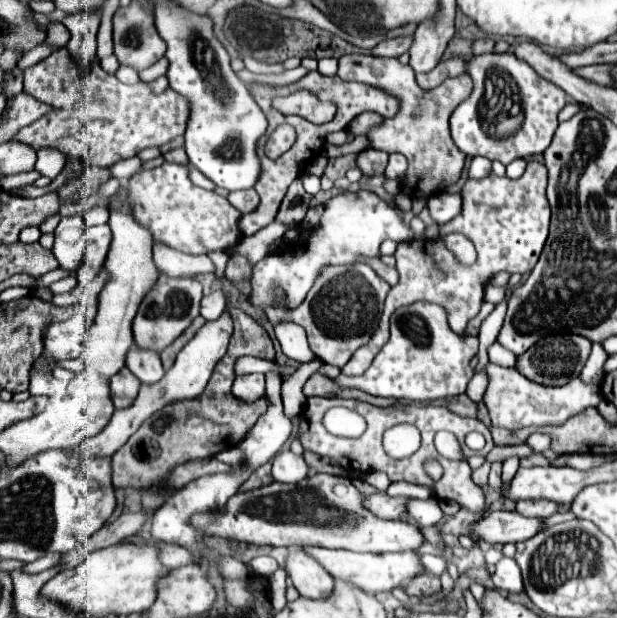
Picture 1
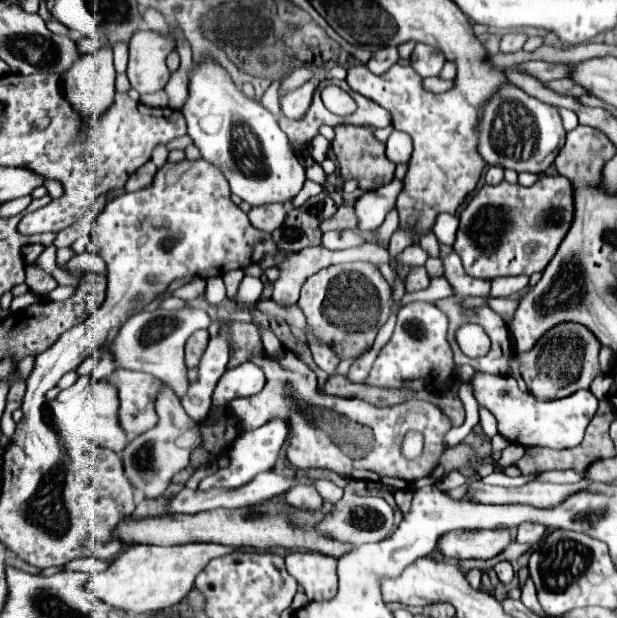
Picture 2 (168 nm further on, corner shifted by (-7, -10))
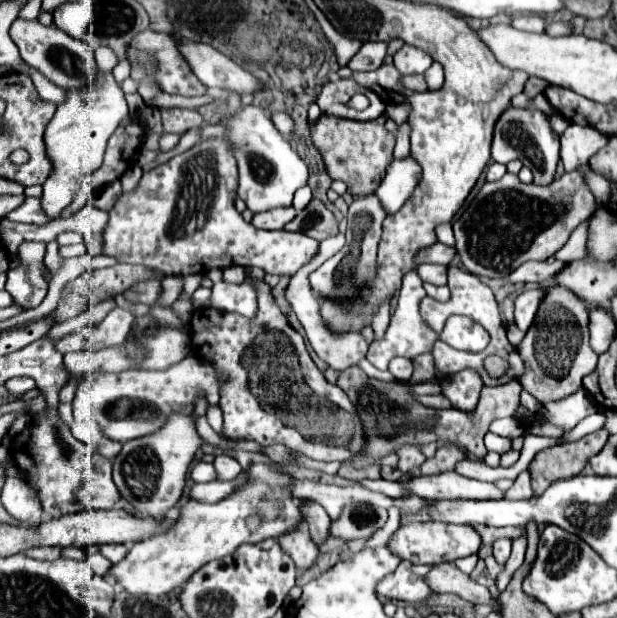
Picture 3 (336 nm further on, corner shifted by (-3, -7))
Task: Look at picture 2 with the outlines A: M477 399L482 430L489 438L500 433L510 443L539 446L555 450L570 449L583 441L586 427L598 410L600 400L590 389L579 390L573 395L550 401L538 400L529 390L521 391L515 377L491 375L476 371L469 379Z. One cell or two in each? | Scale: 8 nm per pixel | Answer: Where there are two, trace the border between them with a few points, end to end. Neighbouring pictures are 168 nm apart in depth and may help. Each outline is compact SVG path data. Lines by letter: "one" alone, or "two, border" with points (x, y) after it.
A: two, border (480, 408), (486, 408), (493, 415), (499, 432)

